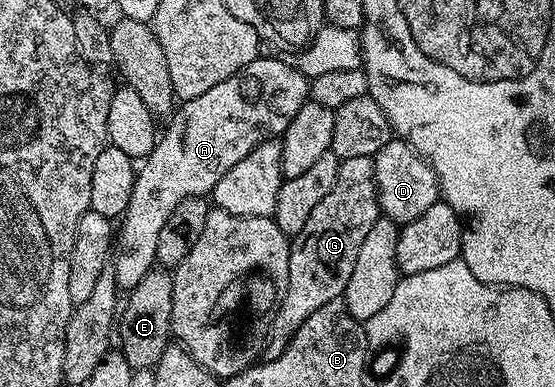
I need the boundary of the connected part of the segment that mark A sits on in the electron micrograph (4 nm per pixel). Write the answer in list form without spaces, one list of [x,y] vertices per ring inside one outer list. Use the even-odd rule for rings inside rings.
[[[260,57],[245,65],[245,69],[233,73],[233,77],[225,77],[221,85],[213,85],[213,89],[201,93],[201,97],[182,100],[166,120],[167,128],[164,131],[162,128],[155,147],[135,172],[133,197],[129,197],[129,205],[113,240],[115,286],[120,289],[135,287],[145,273],[153,270],[156,266],[157,233],[161,233],[165,221],[169,221],[169,213],[173,213],[183,199],[194,195],[210,196],[217,181],[221,181],[221,177],[225,177],[225,173],[229,173],[229,169],[233,169],[233,165],[244,159],[263,139],[282,137],[285,129],[289,129],[289,121],[297,117],[297,109],[301,109],[308,99],[309,81],[295,66],[279,59]]]

